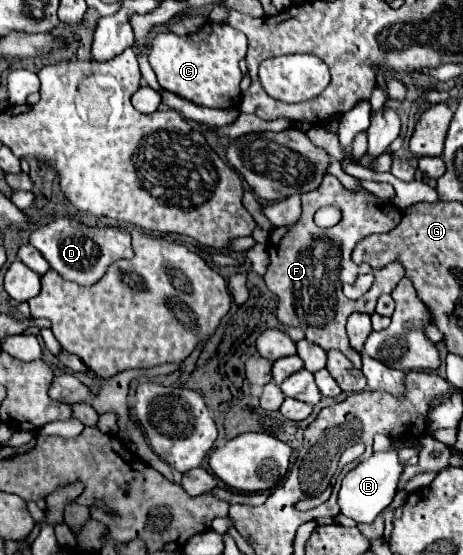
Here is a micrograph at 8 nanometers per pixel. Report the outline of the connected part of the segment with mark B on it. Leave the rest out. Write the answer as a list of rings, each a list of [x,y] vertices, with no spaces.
[[[392,442],[392,450],[390,452],[374,452],[368,460],[360,462],[354,470],[350,470],[344,480],[342,480],[342,488],[338,492],[338,506],[340,512],[356,522],[374,522],[374,518],[392,502],[394,494],[396,494],[396,486],[398,486],[398,478],[402,474],[402,466],[398,462],[398,448],[402,446],[412,446],[412,442]]]

